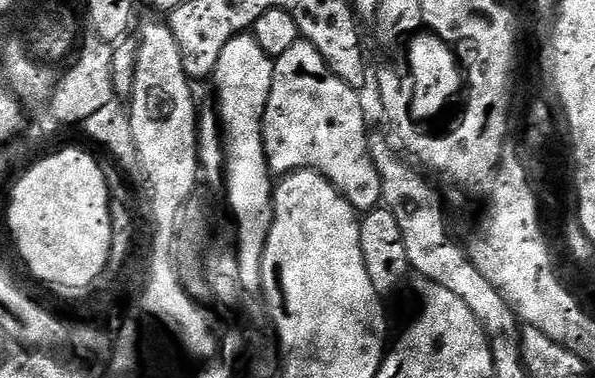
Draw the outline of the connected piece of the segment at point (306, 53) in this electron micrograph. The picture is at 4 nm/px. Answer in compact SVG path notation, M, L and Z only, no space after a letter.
M300 41L274 60L275 72L269 93L267 111L263 115L263 144L267 150L267 164L275 173L316 171L342 193L356 209L366 213L380 206L383 198L381 173L371 155L372 136L367 136L367 115L363 112L360 92L329 69L325 57L312 43Z

